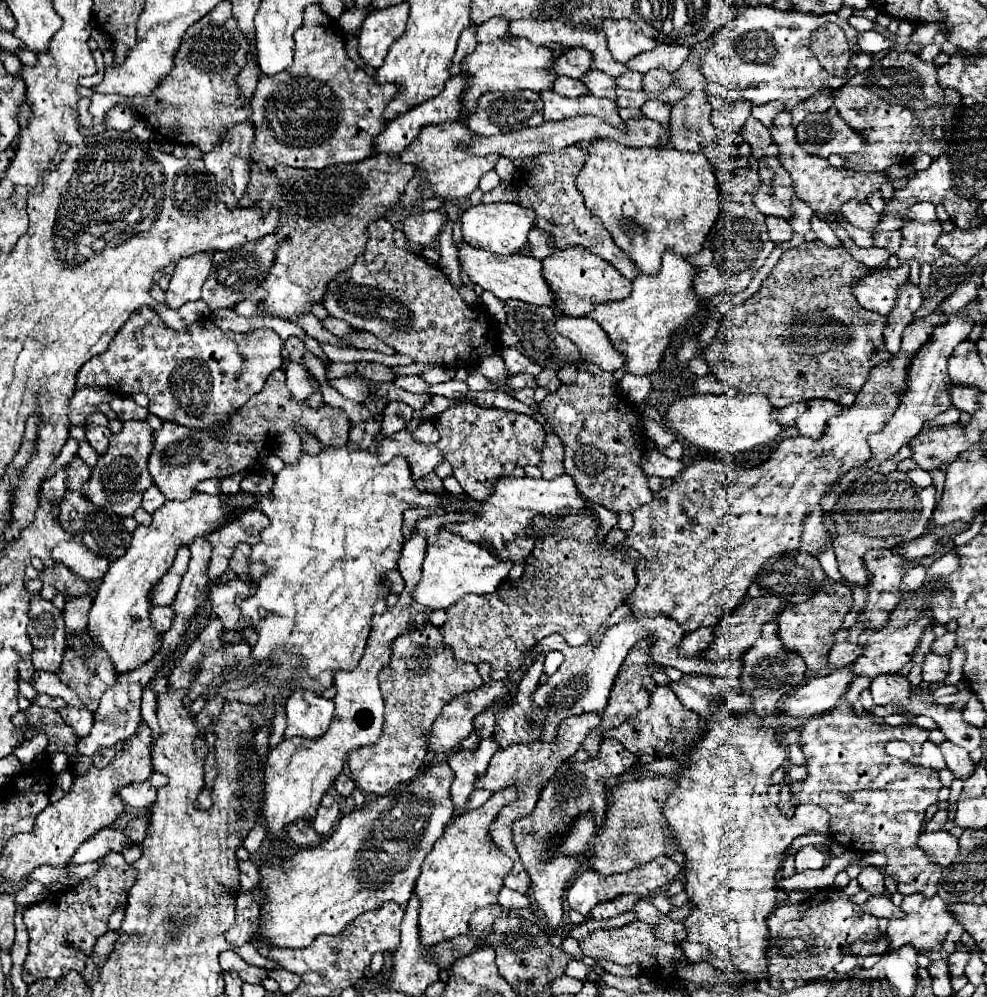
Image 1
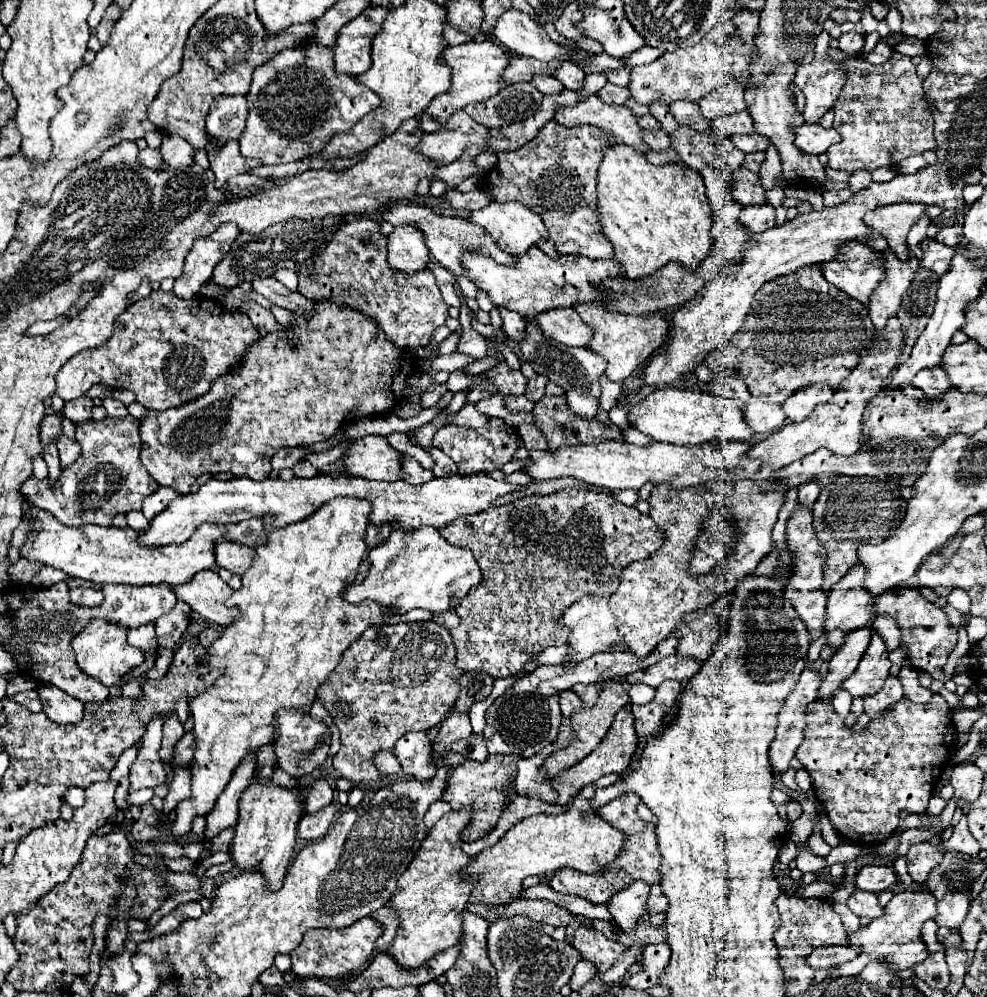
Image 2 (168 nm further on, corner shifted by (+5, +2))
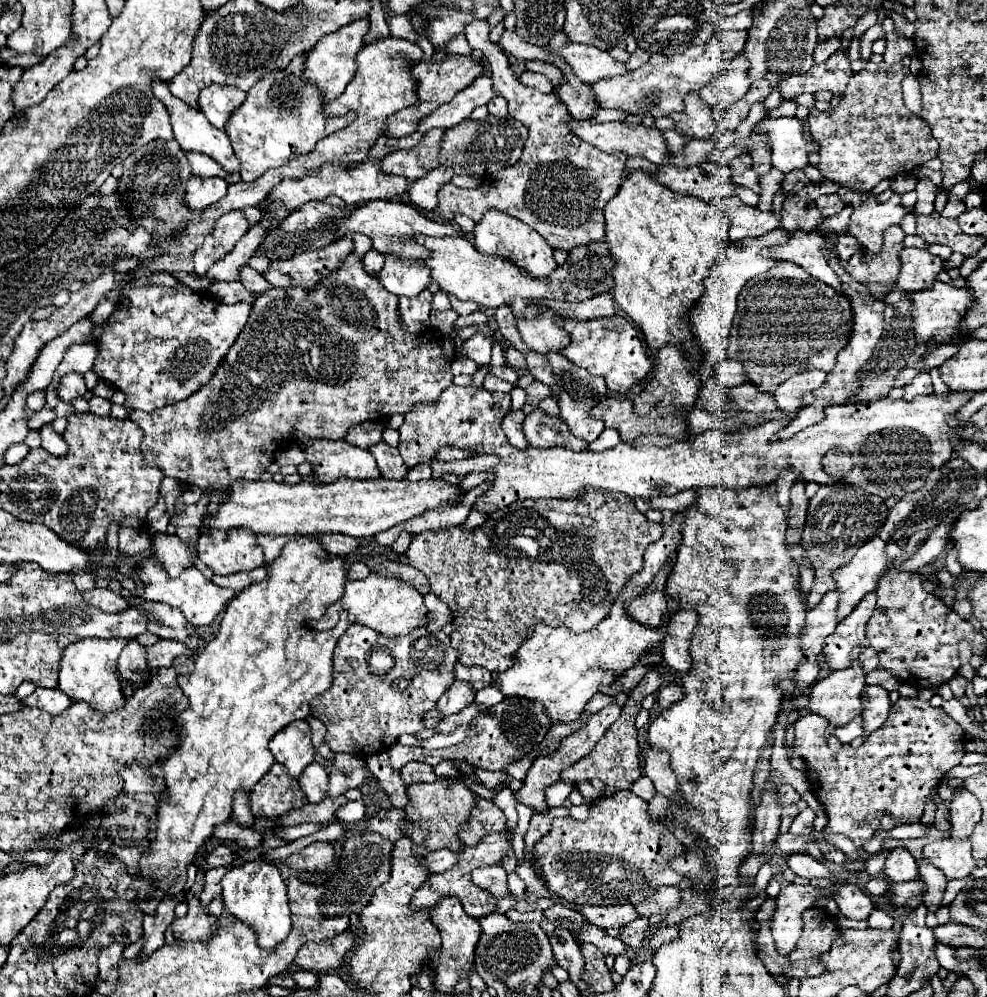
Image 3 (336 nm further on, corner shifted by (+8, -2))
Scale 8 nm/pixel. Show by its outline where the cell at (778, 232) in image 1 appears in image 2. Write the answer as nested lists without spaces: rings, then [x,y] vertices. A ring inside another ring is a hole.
[[[764,203],[764,205],[744,205],[738,221],[748,233],[762,233],[766,229],[772,229],[776,225],[774,221],[774,207]]]

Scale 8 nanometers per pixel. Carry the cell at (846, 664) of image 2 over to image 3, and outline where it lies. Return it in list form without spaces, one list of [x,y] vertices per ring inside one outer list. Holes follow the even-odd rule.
[[[869,593],[859,601],[859,605],[853,609],[845,621],[841,621],[825,641],[823,653],[829,669],[847,669],[853,661],[857,661],[859,653],[867,647],[867,637],[865,637],[865,625],[873,613],[877,595]]]

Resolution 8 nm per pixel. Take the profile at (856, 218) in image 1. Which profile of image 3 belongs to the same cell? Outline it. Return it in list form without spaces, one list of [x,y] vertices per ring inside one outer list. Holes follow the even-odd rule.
[[[833,193],[833,195],[821,195],[815,203],[817,203],[817,207],[819,207],[819,211],[821,211],[823,217],[835,215],[835,213],[839,213],[843,209],[843,199],[837,193]]]

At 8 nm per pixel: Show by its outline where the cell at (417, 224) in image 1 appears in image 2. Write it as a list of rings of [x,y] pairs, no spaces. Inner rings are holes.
[[[394,227],[388,235],[388,263],[400,273],[418,273],[426,269],[430,253],[422,233],[414,227]]]

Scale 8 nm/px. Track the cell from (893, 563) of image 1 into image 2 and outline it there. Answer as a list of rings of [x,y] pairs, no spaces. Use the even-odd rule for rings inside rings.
[[[856,565],[828,591],[824,631],[832,631],[828,633],[826,645],[834,649],[842,645],[842,637],[846,633],[860,629],[874,615],[874,597],[860,587],[864,573],[866,569]]]

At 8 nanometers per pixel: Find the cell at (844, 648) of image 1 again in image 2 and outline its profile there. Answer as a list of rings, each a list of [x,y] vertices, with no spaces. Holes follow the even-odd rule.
[[[804,669],[802,677],[798,679],[794,691],[786,697],[782,713],[778,717],[778,727],[776,727],[776,737],[770,745],[770,767],[772,775],[780,777],[782,773],[788,771],[788,763],[792,761],[798,745],[804,739],[804,713],[808,703],[816,699],[818,687],[820,687],[820,673],[814,669]]]

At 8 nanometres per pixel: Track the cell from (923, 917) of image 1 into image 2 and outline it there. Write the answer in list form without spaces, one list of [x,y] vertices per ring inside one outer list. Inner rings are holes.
[[[902,891],[896,893],[890,903],[884,909],[884,915],[878,919],[872,919],[868,927],[860,927],[854,933],[848,933],[848,945],[858,951],[858,957],[854,961],[842,963],[836,971],[832,971],[828,977],[844,977],[844,975],[858,975],[864,965],[868,965],[870,959],[878,959],[890,965],[890,969],[910,969],[916,963],[926,959],[926,945],[922,945],[920,929],[926,919],[934,917],[936,913],[936,897],[932,893],[914,893],[914,891]]]

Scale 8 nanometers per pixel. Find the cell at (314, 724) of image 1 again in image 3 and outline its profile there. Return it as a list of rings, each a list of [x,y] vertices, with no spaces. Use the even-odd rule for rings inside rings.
[[[295,721],[287,725],[269,741],[269,749],[275,755],[275,759],[287,767],[289,775],[297,779],[305,771],[305,767],[315,761],[309,723]]]

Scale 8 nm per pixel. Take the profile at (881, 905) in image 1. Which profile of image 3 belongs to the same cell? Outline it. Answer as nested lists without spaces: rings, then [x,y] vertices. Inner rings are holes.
[[[843,885],[833,895],[833,899],[835,899],[839,911],[849,919],[867,919],[875,907],[869,893],[865,893],[857,885]]]

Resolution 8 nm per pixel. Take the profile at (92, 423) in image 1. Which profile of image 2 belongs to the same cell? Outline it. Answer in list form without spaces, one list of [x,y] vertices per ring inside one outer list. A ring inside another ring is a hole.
[[[82,395],[82,397],[76,397],[72,401],[66,401],[64,403],[64,413],[74,423],[86,421],[86,419],[92,417],[92,399],[86,397],[86,395]]]

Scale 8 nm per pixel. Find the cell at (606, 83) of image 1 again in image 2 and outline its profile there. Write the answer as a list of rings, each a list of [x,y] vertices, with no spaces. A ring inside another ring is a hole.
[[[566,61],[566,63],[560,63],[560,65],[556,67],[554,77],[556,77],[558,81],[562,81],[562,85],[564,85],[566,89],[578,91],[578,89],[582,87],[582,83],[584,83],[586,73],[584,73],[580,67],[576,67],[574,63],[568,63],[568,61]]]

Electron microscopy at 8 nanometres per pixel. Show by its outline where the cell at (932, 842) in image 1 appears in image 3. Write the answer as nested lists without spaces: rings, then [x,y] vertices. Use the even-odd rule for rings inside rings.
[[[897,847],[891,851],[891,855],[885,861],[883,873],[893,883],[905,883],[905,881],[917,881],[919,879],[919,865],[911,857],[911,853],[903,847]]]

